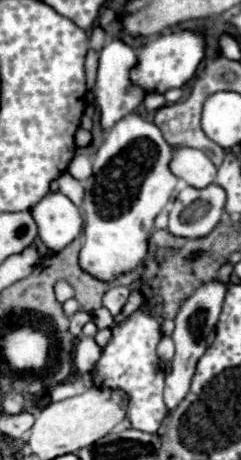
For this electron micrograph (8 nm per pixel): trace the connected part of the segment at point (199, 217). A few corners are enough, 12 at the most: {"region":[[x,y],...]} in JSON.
{"region":[[184,187],[168,231],[202,239],[224,215],[224,189]]}

